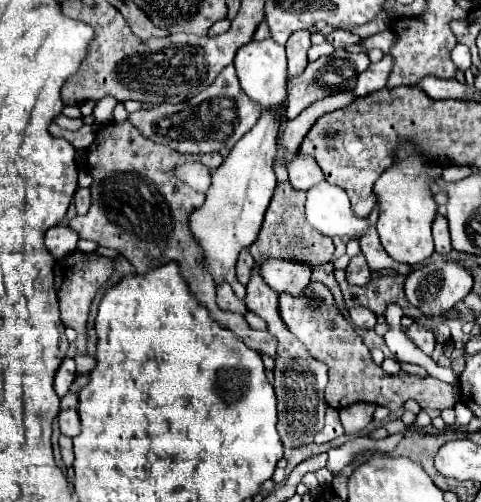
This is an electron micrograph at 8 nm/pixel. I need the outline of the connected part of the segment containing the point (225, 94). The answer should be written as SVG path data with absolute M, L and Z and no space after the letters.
M228 65L212 83L212 87L200 91L190 101L172 105L156 105L152 109L136 111L128 121L150 141L166 145L178 153L202 155L210 151L220 151L222 147L232 149L238 139L242 139L260 119L262 111L252 103L246 93L240 89L234 65Z

